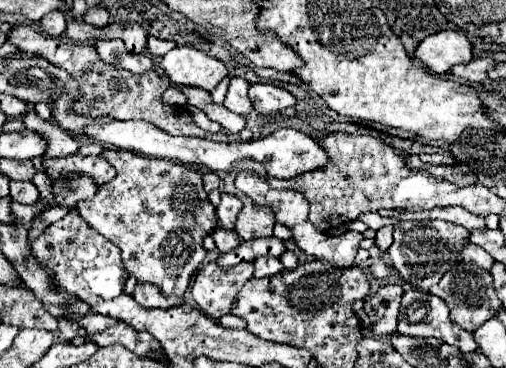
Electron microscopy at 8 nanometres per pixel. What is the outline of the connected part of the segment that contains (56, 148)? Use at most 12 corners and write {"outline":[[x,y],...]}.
{"outline":[[26,113],[26,129],[46,141],[44,157],[66,157],[78,151],[78,141],[62,127]]}

